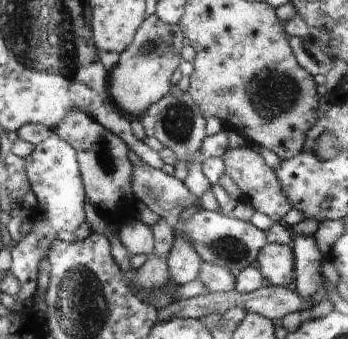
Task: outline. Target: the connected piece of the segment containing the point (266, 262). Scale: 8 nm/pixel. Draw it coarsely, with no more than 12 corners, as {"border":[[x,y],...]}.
{"border":[[266,244],[256,258],[270,286],[292,282],[292,246]]}

